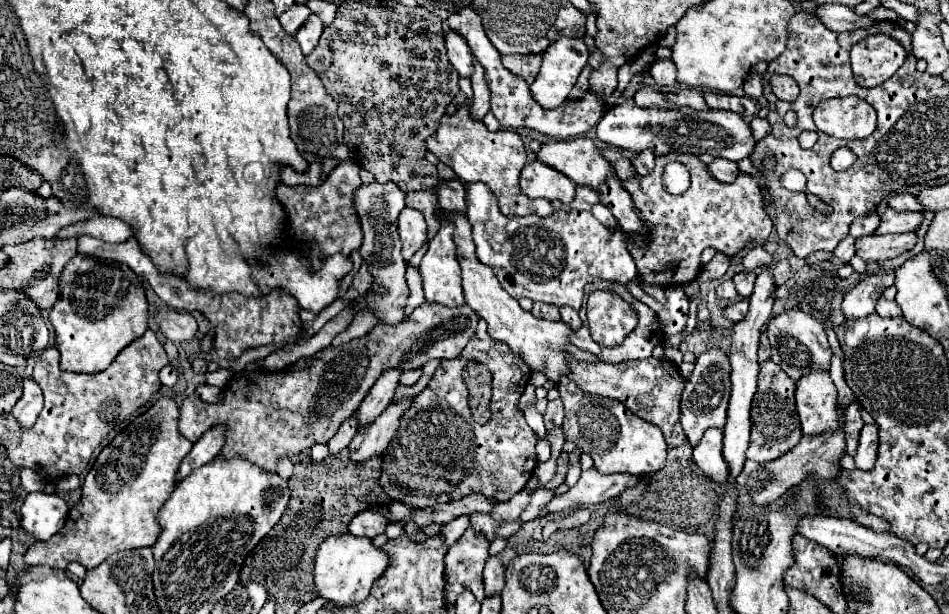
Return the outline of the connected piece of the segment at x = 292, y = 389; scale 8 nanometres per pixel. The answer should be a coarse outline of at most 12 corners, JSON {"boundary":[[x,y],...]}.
{"boundary":[[418,306],[308,370],[188,396],[180,434],[226,424],[226,458],[274,472],[328,442],[386,368],[456,358],[480,316]]}

